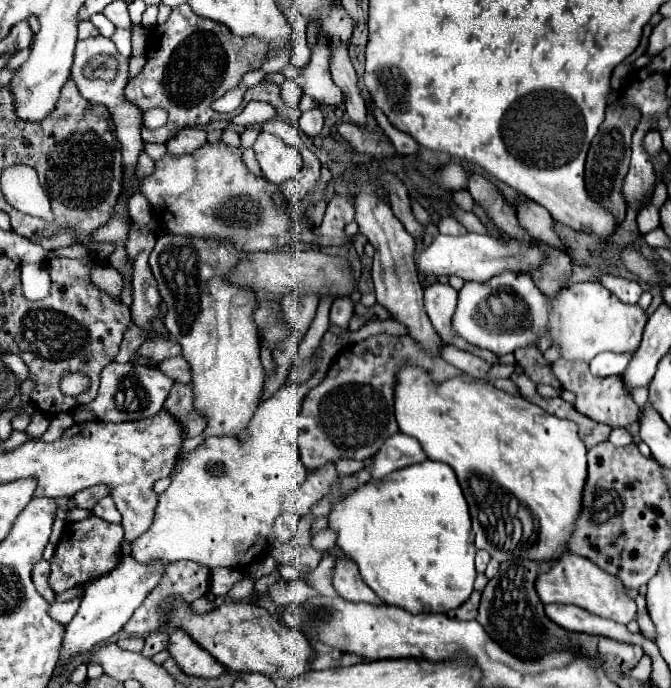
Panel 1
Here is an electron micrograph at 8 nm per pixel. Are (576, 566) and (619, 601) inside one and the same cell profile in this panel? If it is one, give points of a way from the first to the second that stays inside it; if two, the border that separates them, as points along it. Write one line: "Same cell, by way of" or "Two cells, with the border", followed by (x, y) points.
Same cell, by way of (584, 577), (590, 588), (603, 594), (615, 607)

